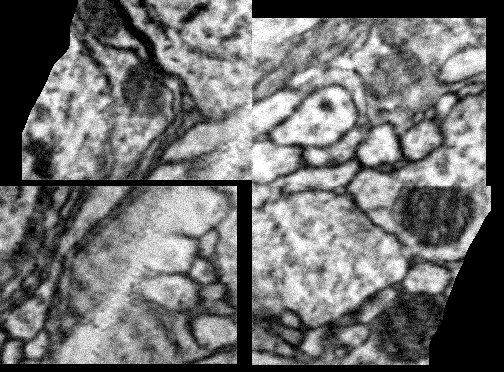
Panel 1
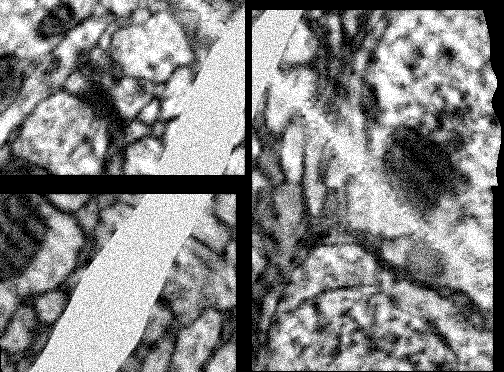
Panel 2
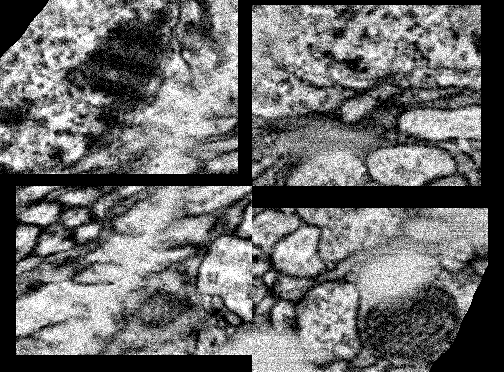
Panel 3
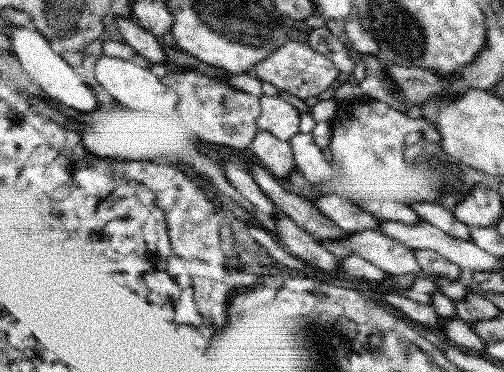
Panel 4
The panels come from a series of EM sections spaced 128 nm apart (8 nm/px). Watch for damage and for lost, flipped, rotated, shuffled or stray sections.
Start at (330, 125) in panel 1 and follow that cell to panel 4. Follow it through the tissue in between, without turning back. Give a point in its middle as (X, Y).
(140, 90)

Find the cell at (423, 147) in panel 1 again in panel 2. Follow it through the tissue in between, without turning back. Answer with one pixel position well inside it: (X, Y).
(20, 334)

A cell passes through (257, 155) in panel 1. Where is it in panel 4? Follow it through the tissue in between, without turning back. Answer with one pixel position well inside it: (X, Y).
(219, 114)

